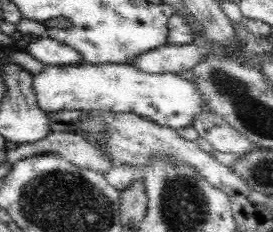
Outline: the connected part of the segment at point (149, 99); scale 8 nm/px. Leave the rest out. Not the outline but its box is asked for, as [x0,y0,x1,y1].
[32,64,206,129]

